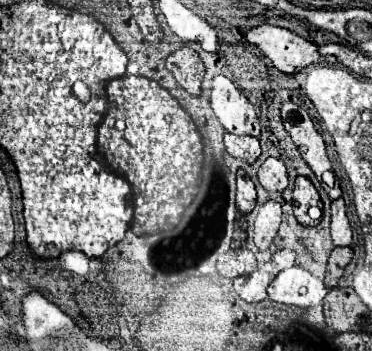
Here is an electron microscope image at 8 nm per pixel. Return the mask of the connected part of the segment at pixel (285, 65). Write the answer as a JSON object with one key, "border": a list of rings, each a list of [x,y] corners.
{"border":[[[262,24],[250,28],[246,30],[246,40],[250,44],[256,44],[284,74],[294,74],[310,64],[324,64],[328,60],[326,56],[318,54],[316,44],[280,26]]]}

